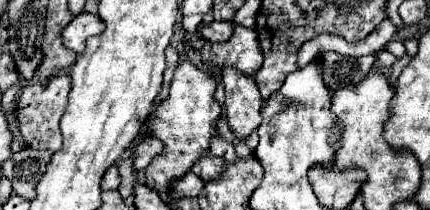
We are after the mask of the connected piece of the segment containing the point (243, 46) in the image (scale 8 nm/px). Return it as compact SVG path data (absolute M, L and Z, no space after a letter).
M235 24L235 34L229 42L223 44L205 42L205 46L201 48L201 58L203 62L217 68L233 66L251 78L257 74L257 70L263 64L263 52L259 48L257 32L237 24Z

